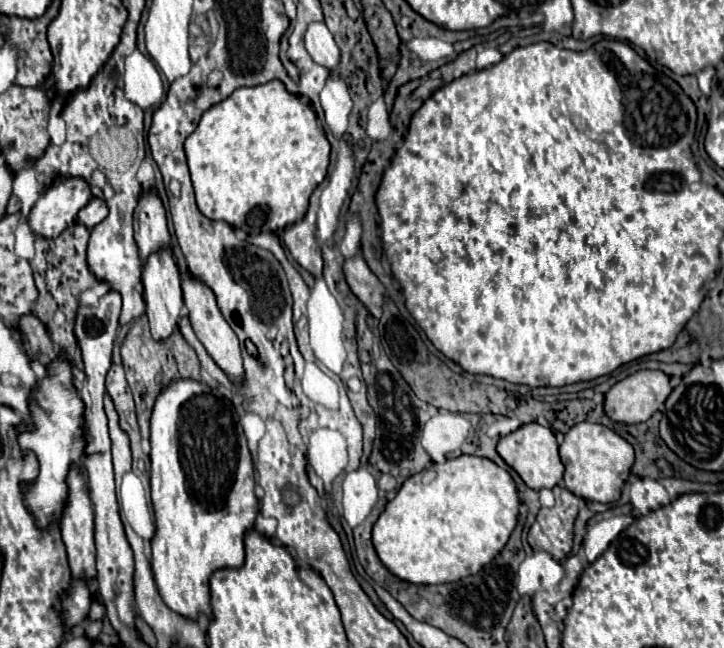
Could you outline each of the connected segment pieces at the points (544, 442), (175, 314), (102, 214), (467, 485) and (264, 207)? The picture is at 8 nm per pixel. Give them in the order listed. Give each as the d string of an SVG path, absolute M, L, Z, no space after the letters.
M539 423L521 425L517 431L501 437L497 443L497 453L505 459L505 463L509 467L513 467L519 473L519 477L525 481L525 485L535 491L539 491L543 487L553 489L563 479L565 467L559 457L557 439L549 427L543 427Z
M163 249L153 255L143 265L143 299L147 305L147 317L151 325L151 333L155 341L169 339L179 329L179 319L183 313L183 297L181 297L181 279L175 257L171 251Z
M91 199L77 215L77 221L83 223L87 229L93 229L97 223L101 223L107 217L109 209L103 199Z
M461 455L409 477L373 525L373 545L381 563L413 585L453 583L481 571L503 551L519 517L519 497L511 475L491 459Z
M281 81L235 89L225 101L203 113L197 129L185 141L199 211L213 221L225 221L245 233L277 231L303 219L313 189L327 175L329 149L331 145L317 125L313 109L289 93Z

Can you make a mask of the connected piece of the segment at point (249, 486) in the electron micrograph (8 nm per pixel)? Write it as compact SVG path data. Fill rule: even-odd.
M179 379L169 383L157 397L153 415L151 415L151 499L153 499L153 511L155 511L155 537L151 541L151 569L157 583L157 589L167 603L169 609L173 609L177 615L185 619L197 619L199 615L205 615L207 619L213 617L211 603L209 603L209 577L215 569L239 569L245 561L245 549L243 539L249 529L253 529L255 517L259 513L259 501L255 497L255 471L253 471L253 457L247 447L247 439L243 433L243 427L239 425L239 415L235 413L233 405L219 397L213 389L209 389L205 383L197 383L193 379Z

